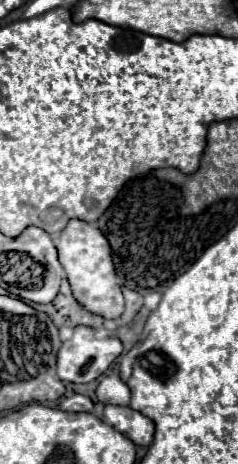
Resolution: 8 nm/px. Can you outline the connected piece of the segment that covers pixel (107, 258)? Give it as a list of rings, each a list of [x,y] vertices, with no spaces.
[[[75,218],[59,234],[57,252],[59,252],[59,262],[67,272],[67,280],[71,284],[73,298],[87,312],[91,312],[95,316],[103,316],[109,320],[119,318],[125,310],[125,298],[123,298],[123,292],[119,286],[117,270],[113,266],[113,252],[111,252],[107,238],[103,236],[103,232],[97,230],[89,222]]]

